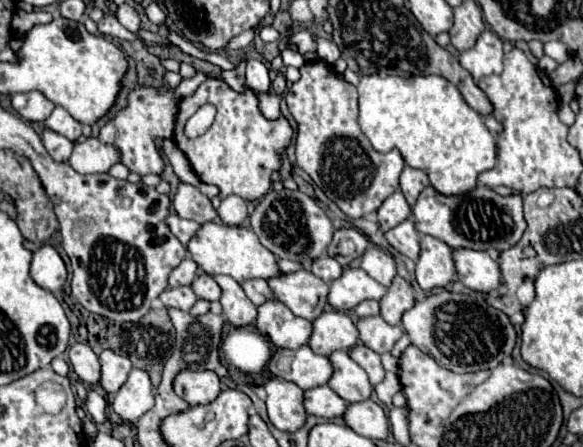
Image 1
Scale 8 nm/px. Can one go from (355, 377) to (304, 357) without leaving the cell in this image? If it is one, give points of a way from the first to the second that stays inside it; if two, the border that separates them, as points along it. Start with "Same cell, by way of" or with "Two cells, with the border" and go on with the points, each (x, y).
Two cells, with the border (327, 385), (329, 378), (331, 378), (331, 376), (333, 375), (333, 367), (331, 361), (329, 360), (329, 357)

